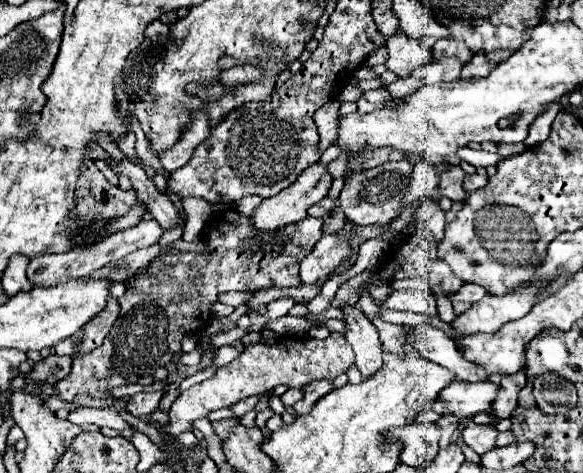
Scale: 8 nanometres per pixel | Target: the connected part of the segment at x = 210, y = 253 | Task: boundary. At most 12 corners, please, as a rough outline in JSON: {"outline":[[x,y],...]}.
{"outline":[[227,210],[203,252],[149,262],[55,390],[111,398],[173,362],[219,294],[299,286],[321,238]]}

